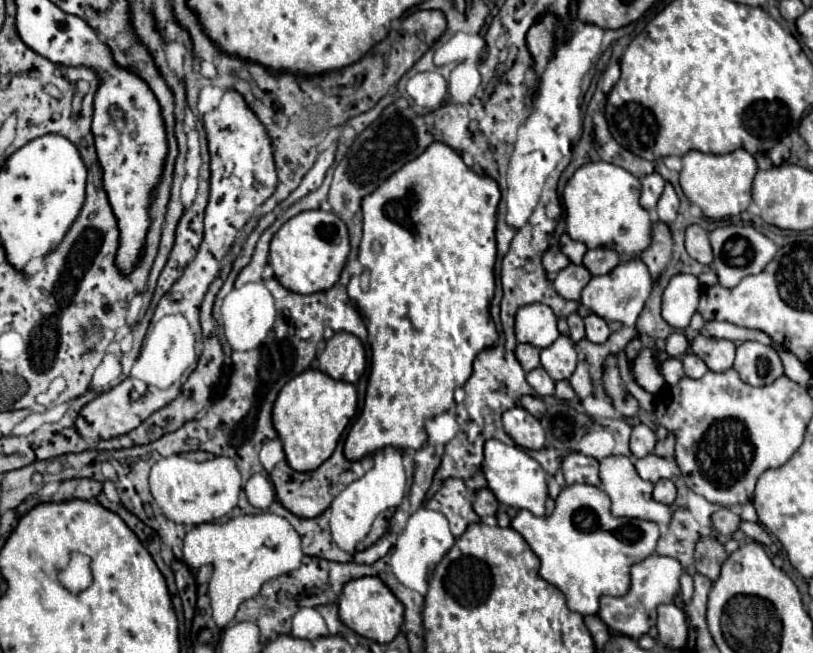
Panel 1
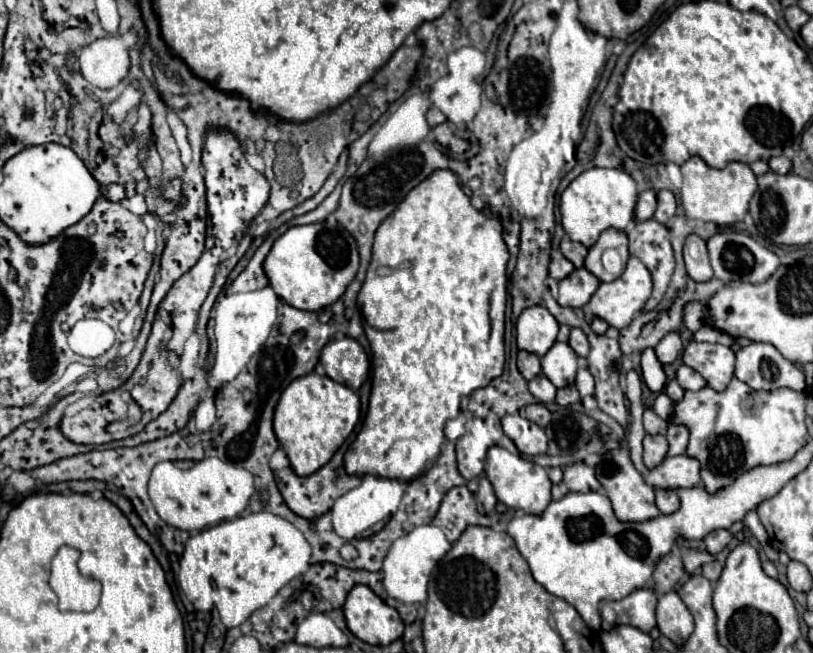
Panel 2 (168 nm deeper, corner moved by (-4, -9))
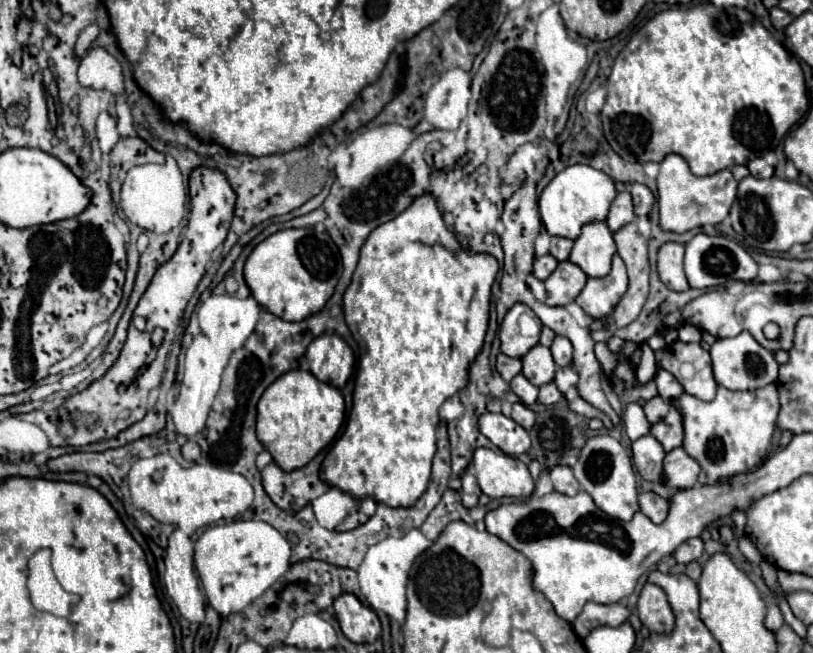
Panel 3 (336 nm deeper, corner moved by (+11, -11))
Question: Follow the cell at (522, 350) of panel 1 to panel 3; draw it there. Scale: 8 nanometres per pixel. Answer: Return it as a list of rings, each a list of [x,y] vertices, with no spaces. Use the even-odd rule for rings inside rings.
[[[500,353],[498,359],[496,359],[496,371],[502,375],[504,381],[512,381],[512,377],[522,373],[522,361]]]

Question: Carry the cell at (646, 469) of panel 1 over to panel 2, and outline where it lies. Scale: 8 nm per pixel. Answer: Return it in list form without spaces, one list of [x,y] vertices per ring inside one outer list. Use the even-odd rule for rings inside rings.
[[[677,455],[677,457],[667,457],[659,467],[651,469],[645,475],[645,481],[653,487],[659,489],[689,489],[699,485],[701,475],[699,475],[699,461],[689,455]]]

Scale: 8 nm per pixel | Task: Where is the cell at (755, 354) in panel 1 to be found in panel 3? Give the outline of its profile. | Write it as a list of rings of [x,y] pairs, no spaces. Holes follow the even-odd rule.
[[[742,331],[740,335],[730,339],[718,339],[710,347],[710,355],[714,365],[714,379],[726,389],[752,391],[778,381],[778,363],[774,359],[774,353],[764,349],[748,331]]]

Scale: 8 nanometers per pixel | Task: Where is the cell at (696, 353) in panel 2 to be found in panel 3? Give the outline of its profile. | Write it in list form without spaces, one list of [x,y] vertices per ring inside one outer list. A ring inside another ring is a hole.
[[[676,341],[668,345],[660,365],[682,383],[686,393],[702,401],[712,401],[716,395],[718,385],[712,377],[712,359],[708,357],[708,351],[700,347],[700,343]]]

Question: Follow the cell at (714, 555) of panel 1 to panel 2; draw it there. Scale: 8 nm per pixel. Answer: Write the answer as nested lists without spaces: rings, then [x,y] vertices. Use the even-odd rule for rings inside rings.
[[[713,561],[713,563],[707,563],[707,565],[703,565],[703,575],[711,581],[711,583],[715,583],[717,579],[719,579],[719,575],[721,575],[721,563],[719,561]]]

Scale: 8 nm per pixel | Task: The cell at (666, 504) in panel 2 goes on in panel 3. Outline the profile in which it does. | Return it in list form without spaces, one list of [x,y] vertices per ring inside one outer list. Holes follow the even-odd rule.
[[[640,493],[640,511],[654,523],[662,523],[668,515],[668,501],[656,493]]]

